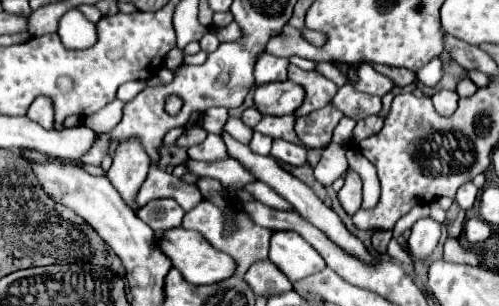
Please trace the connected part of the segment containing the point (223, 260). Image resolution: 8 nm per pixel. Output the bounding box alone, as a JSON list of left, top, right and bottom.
[159,228,235,284]

